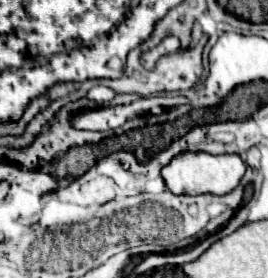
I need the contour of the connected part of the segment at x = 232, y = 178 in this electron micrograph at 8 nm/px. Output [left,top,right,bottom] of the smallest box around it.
[162,153,246,195]

